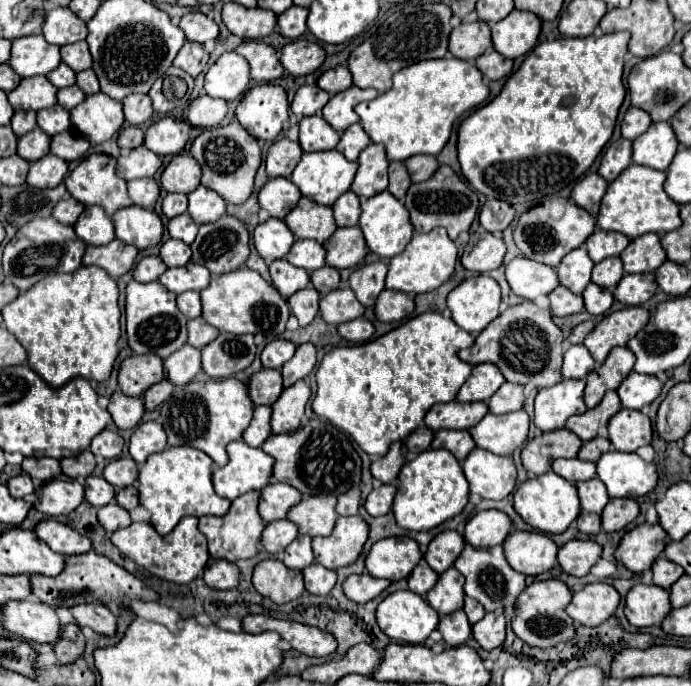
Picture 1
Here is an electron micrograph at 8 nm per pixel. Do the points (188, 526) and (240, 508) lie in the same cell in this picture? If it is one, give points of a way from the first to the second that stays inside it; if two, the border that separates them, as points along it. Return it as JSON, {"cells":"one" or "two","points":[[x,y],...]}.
{"cells":"two","points":[[198,518],[198,528],[200,529],[200,532],[202,532],[202,534],[204,534],[204,536],[207,538],[208,552],[212,558]]}

